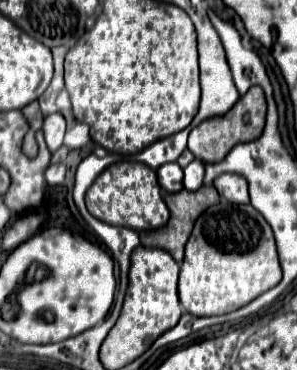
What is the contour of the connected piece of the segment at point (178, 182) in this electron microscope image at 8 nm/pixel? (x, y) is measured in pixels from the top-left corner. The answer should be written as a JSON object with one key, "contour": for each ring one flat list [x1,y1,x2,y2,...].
{"contour":[[165,164,157,170,159,184,165,192,179,192,183,190,183,170,179,164]]}

